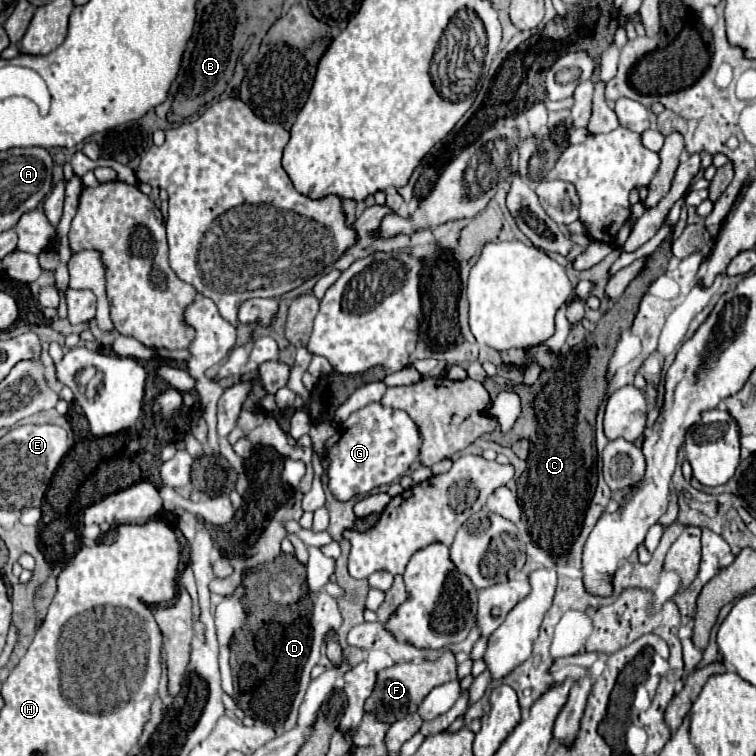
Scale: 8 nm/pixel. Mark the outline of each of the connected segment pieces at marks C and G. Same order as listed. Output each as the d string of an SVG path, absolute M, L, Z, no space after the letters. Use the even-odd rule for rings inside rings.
M664 240L660 248L648 258L646 268L636 276L626 292L614 302L614 306L600 318L600 322L586 334L584 342L566 354L560 354L550 372L542 374L538 382L538 394L534 398L534 412L538 420L536 438L530 442L528 470L518 486L518 502L528 522L528 530L538 532L538 544L548 546L554 556L560 556L572 548L578 538L578 530L584 524L584 512L596 490L596 412L606 396L608 382L604 380L606 364L616 348L616 342L624 330L632 326L638 312L638 304L648 286L666 272L670 262L670 240Z
M378 402L354 412L338 432L328 440L332 464L328 468L328 486L338 500L370 494L372 488L392 484L414 464L420 450L420 434L412 418L402 410L384 408Z

